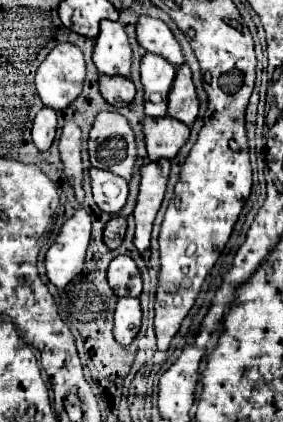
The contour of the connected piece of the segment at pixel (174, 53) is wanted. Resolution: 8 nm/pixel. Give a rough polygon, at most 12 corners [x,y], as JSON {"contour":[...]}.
{"contour":[[139,16],[137,42],[173,66],[185,62],[179,42],[159,18]]}

